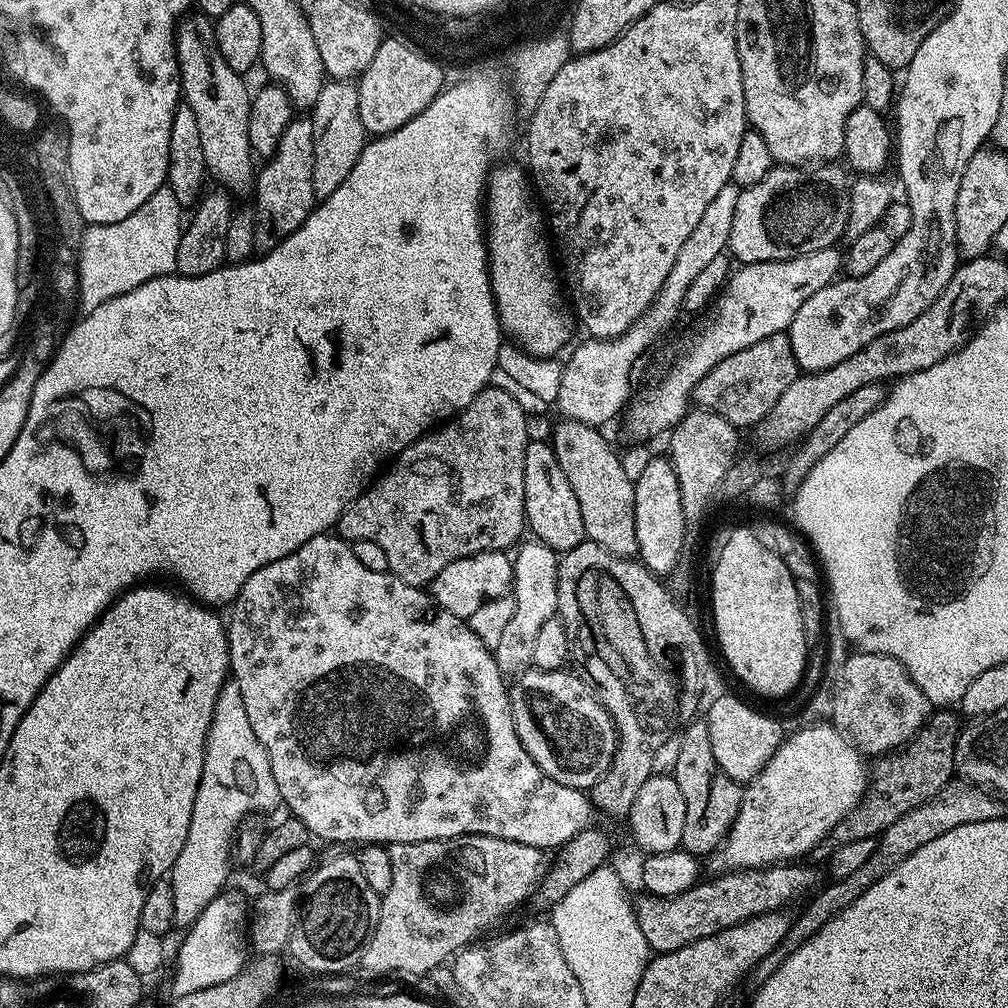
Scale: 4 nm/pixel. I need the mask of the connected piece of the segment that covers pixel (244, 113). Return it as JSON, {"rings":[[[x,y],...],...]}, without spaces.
{"rings":[[[203,14],[185,15],[176,25],[176,61],[180,67],[180,90],[183,103],[194,110],[198,131],[202,138],[202,154],[206,158],[207,175],[217,180],[221,189],[229,193],[251,193],[254,188],[254,153],[250,146],[250,134],[246,134],[246,126],[250,123],[250,88],[244,85],[245,77],[241,73],[230,70],[226,58],[222,58],[222,50],[218,50],[216,25],[209,17]]]}

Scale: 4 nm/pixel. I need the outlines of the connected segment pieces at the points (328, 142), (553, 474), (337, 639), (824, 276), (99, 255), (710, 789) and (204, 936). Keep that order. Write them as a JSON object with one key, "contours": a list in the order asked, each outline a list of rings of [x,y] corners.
{"contours":[[[[329,79],[322,86],[322,90],[316,99],[316,105],[310,110],[310,119],[314,126],[314,194],[317,201],[325,200],[354,170],[354,162],[362,154],[366,143],[366,133],[362,126],[362,114],[358,114],[358,90],[356,84],[347,80]]],[[[532,438],[526,446],[524,518],[527,531],[558,554],[574,550],[574,546],[583,544],[586,539],[578,498],[574,498],[574,489],[566,482],[566,474],[562,474],[562,466],[558,466],[558,458],[547,439]]],[[[321,534],[310,538],[310,542],[298,546],[298,550],[294,550],[294,554],[286,554],[286,558],[278,558],[278,562],[270,562],[270,566],[262,566],[262,570],[254,570],[254,574],[250,574],[250,578],[246,578],[246,586],[242,586],[242,590],[232,601],[230,611],[232,611],[232,617],[227,617],[226,627],[228,630],[228,663],[231,679],[238,686],[238,690],[242,690],[242,706],[246,706],[246,718],[250,718],[250,727],[254,729],[258,742],[262,742],[262,746],[270,758],[270,770],[274,770],[274,782],[278,782],[278,794],[283,807],[288,807],[287,811],[300,819],[315,839],[317,836],[320,840],[333,840],[336,844],[344,844],[349,840],[350,843],[356,844],[355,846],[366,844],[387,846],[389,844],[401,844],[402,842],[449,840],[455,836],[489,836],[490,838],[522,842],[526,846],[534,846],[541,850],[549,850],[548,848],[558,850],[577,834],[586,831],[593,823],[594,809],[591,799],[579,788],[562,786],[562,782],[554,782],[554,778],[546,775],[538,766],[538,762],[534,762],[534,758],[530,758],[530,754],[526,754],[526,750],[514,730],[512,711],[508,705],[506,678],[498,670],[493,649],[483,644],[482,640],[478,638],[478,634],[469,626],[467,619],[442,610],[423,587],[402,582],[389,571],[379,572],[362,566],[362,562],[358,562],[358,558],[354,558],[351,543],[341,540],[339,535]]],[[[833,246],[804,252],[789,260],[740,264],[737,272],[735,269],[729,275],[722,291],[715,297],[712,317],[685,346],[680,361],[657,384],[646,389],[636,402],[634,400],[627,405],[623,420],[629,434],[636,440],[648,440],[651,436],[670,433],[690,411],[690,401],[698,382],[702,382],[702,378],[710,374],[710,370],[714,370],[722,358],[730,358],[730,354],[746,350],[746,346],[754,346],[754,342],[762,342],[762,338],[779,332],[787,333],[802,302],[806,302],[810,294],[818,294],[822,286],[832,283],[841,275],[842,252],[838,249]]],[[[165,186],[154,190],[154,194],[150,194],[134,214],[122,218],[122,222],[87,225],[78,245],[79,307],[89,312],[110,298],[142,286],[142,282],[173,275],[182,231],[180,212],[182,206],[178,198],[174,198],[174,190]]],[[[704,718],[693,719],[683,729],[674,773],[678,790],[682,790],[682,798],[686,802],[686,826],[682,826],[680,843],[683,851],[697,858],[705,858],[711,852],[713,855],[724,843],[744,797],[741,781],[731,780],[720,769],[718,762],[714,762],[709,736],[708,721]]],[[[225,890],[202,910],[200,917],[183,933],[184,941],[176,952],[176,969],[172,972],[173,997],[194,994],[206,986],[216,986],[234,978],[250,956],[250,900],[240,892]]]]}

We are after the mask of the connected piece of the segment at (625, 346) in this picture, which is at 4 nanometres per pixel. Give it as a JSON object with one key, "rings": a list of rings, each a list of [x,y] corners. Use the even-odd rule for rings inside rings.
{"rings":[[[731,182],[722,186],[722,190],[718,190],[718,195],[702,213],[698,226],[694,226],[694,231],[691,232],[690,238],[686,238],[682,250],[678,250],[678,258],[674,258],[674,266],[670,274],[666,274],[662,290],[651,306],[622,335],[615,336],[613,340],[584,338],[576,349],[571,349],[572,357],[568,361],[565,359],[562,364],[561,386],[554,403],[554,408],[561,412],[559,415],[563,419],[605,426],[604,424],[610,423],[616,415],[621,415],[630,400],[628,394],[632,390],[632,367],[635,366],[636,359],[675,322],[676,315],[681,315],[686,290],[690,288],[690,282],[694,282],[696,275],[702,271],[702,266],[708,265],[713,258],[725,255],[739,193],[740,189]]]}

